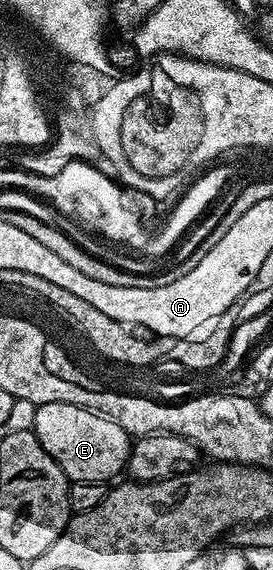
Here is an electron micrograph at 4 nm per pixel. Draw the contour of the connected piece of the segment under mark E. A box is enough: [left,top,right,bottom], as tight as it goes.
[32,402,132,482]

